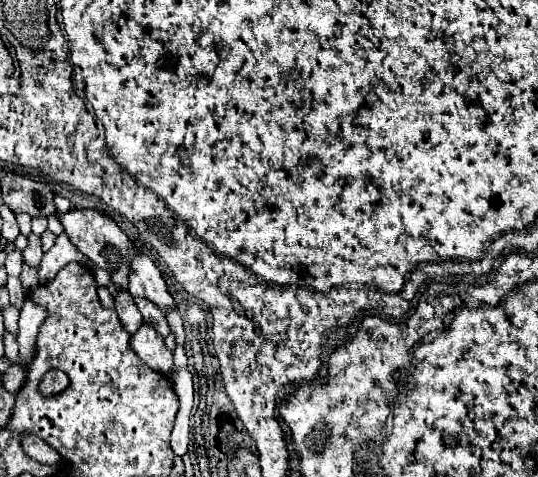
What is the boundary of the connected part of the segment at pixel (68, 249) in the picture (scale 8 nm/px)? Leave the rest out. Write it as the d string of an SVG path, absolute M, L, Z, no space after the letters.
M62 233L56 237L56 243L50 251L44 253L44 259L38 267L38 273L40 273L40 283L46 283L50 279L54 279L54 275L64 267L68 265L70 261L76 261L80 263L84 255L80 255L80 251L70 243L68 235Z

